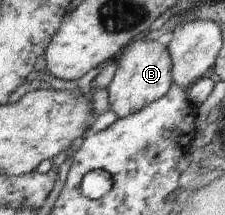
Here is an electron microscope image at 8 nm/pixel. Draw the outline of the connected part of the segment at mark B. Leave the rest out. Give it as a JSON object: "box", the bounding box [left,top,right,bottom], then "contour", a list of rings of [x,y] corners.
{"box":[107,38,173,118],"contour":[[[138,38],[124,49],[115,58],[118,68],[114,80],[107,88],[109,90],[109,104],[118,118],[133,115],[157,102],[168,94],[173,82],[173,56],[167,46],[153,40]]]}

